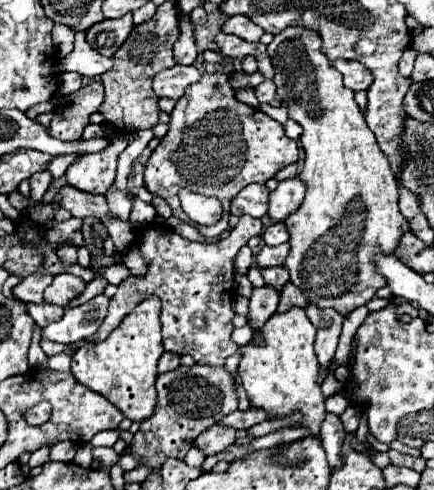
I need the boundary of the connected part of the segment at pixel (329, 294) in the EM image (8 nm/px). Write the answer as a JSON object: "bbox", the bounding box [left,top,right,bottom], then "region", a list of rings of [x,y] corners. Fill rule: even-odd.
{"bbox":[267,27,409,317],"region":[[[289,27],[273,37],[267,47],[267,53],[275,67],[275,85],[277,95],[281,95],[289,109],[289,119],[297,121],[303,127],[301,145],[307,153],[303,171],[299,179],[307,185],[305,199],[301,207],[285,219],[285,225],[291,233],[291,251],[283,263],[291,275],[291,283],[297,285],[309,303],[325,309],[331,307],[343,317],[353,309],[367,305],[377,289],[385,287],[385,277],[377,273],[373,265],[373,255],[393,253],[399,245],[403,233],[409,231],[405,217],[401,217],[397,205],[397,179],[391,171],[391,165],[381,153],[373,131],[365,125],[365,115],[353,99],[353,91],[345,89],[341,73],[333,69],[327,57],[321,53],[321,37],[315,31],[305,27]]]}

